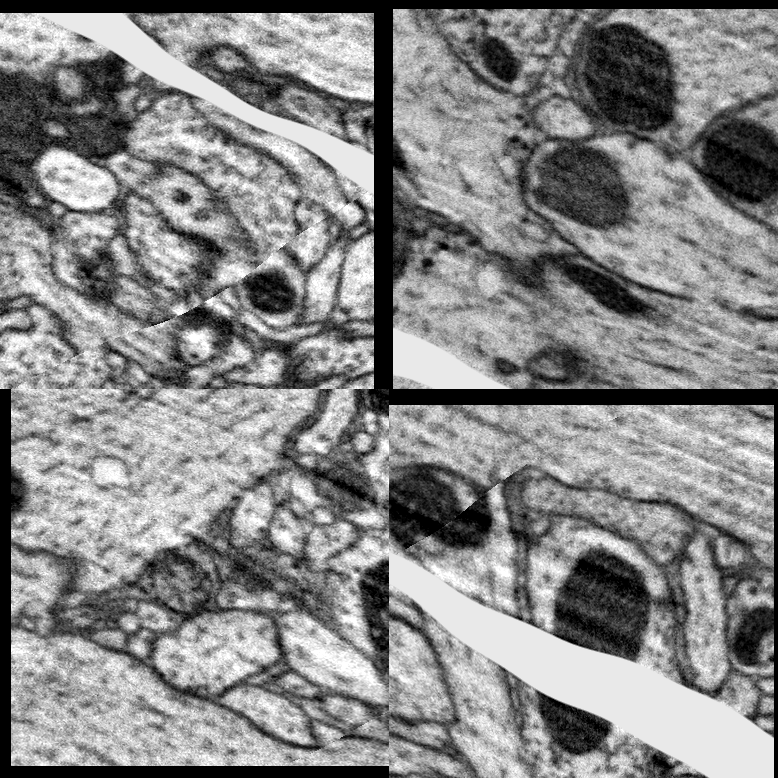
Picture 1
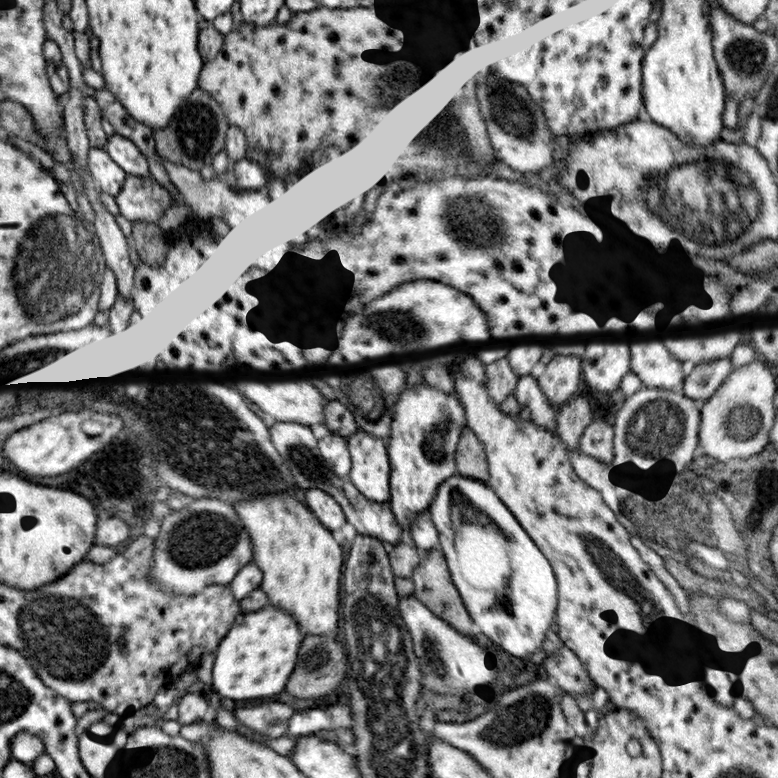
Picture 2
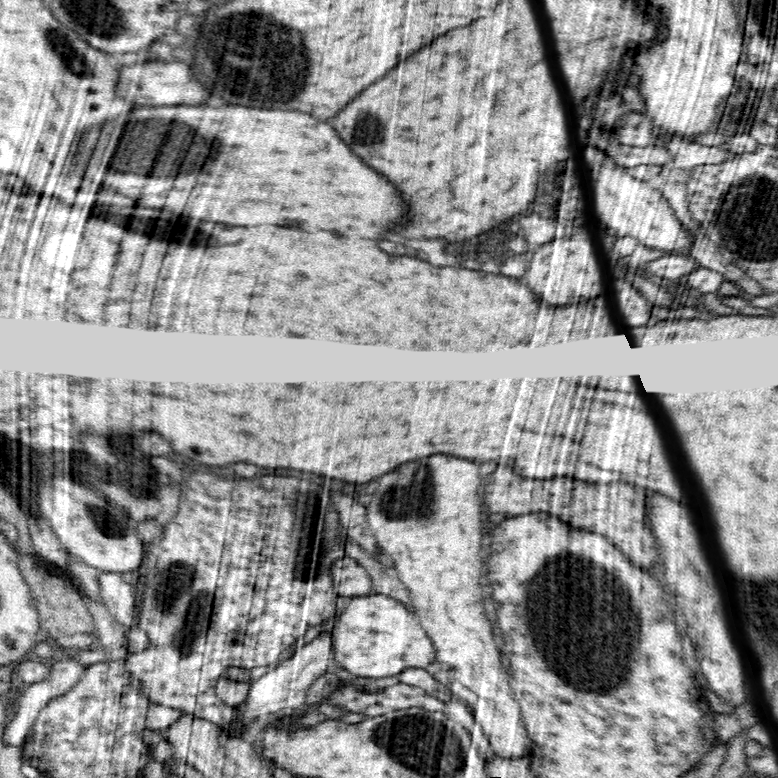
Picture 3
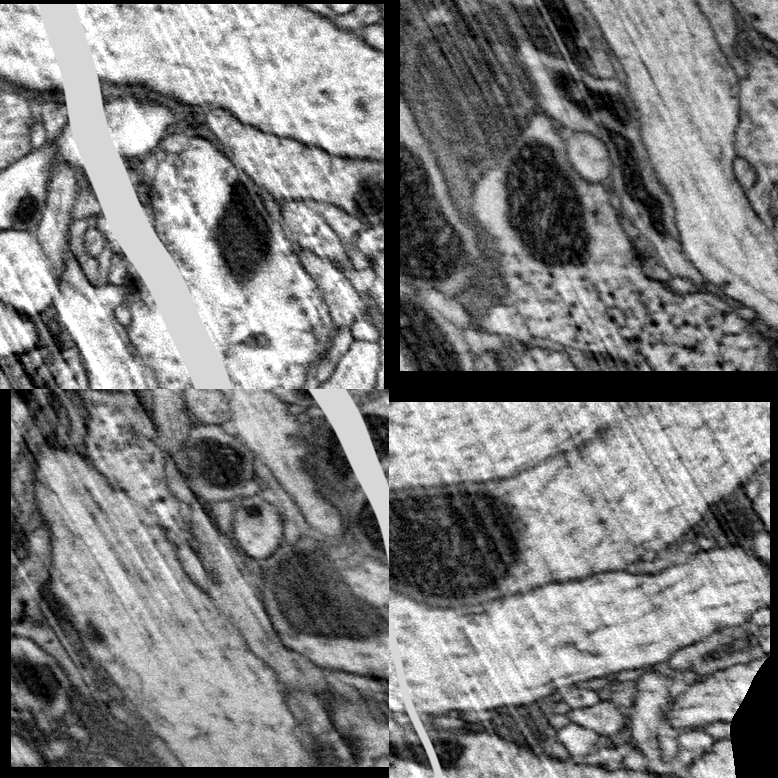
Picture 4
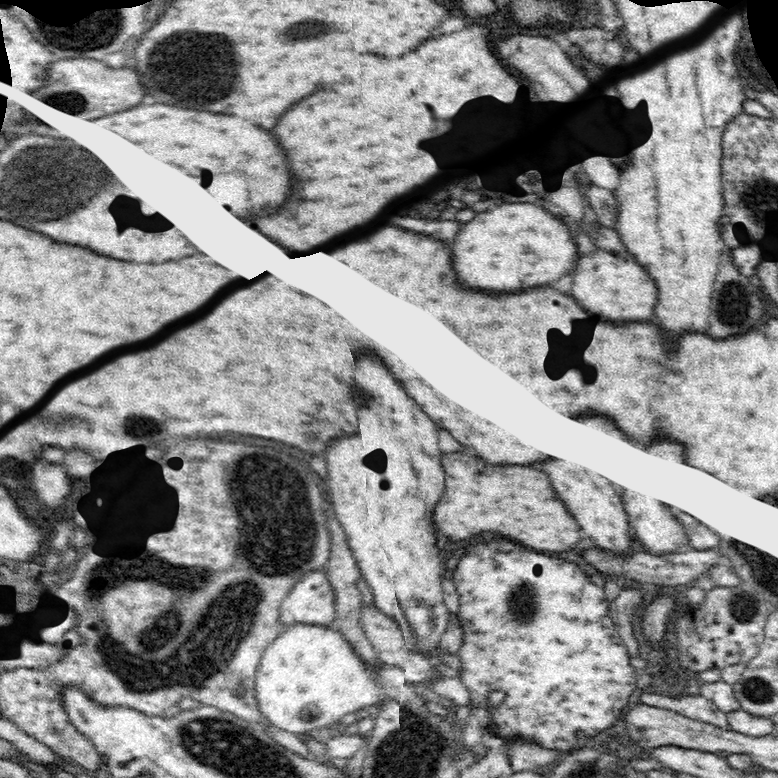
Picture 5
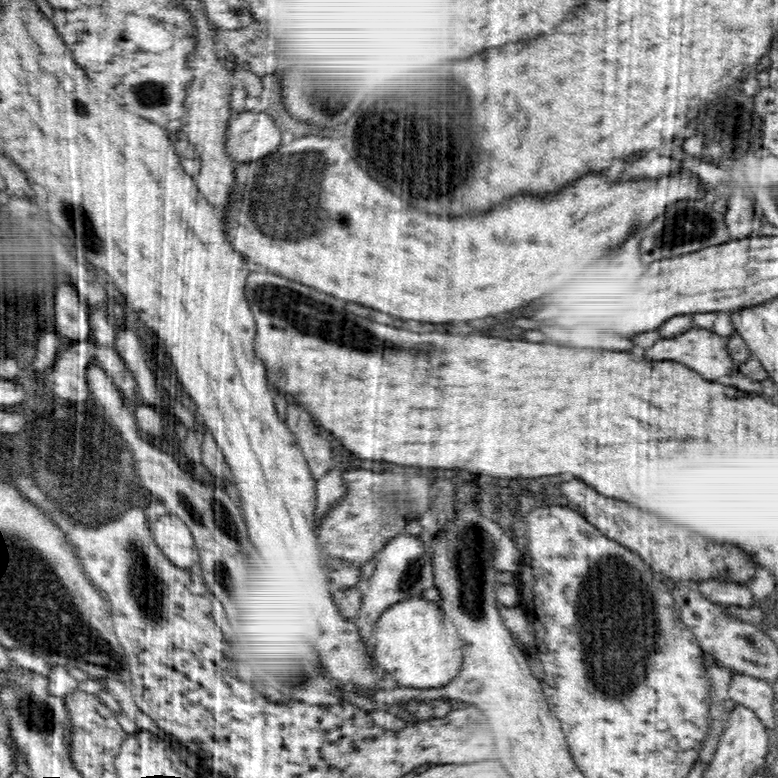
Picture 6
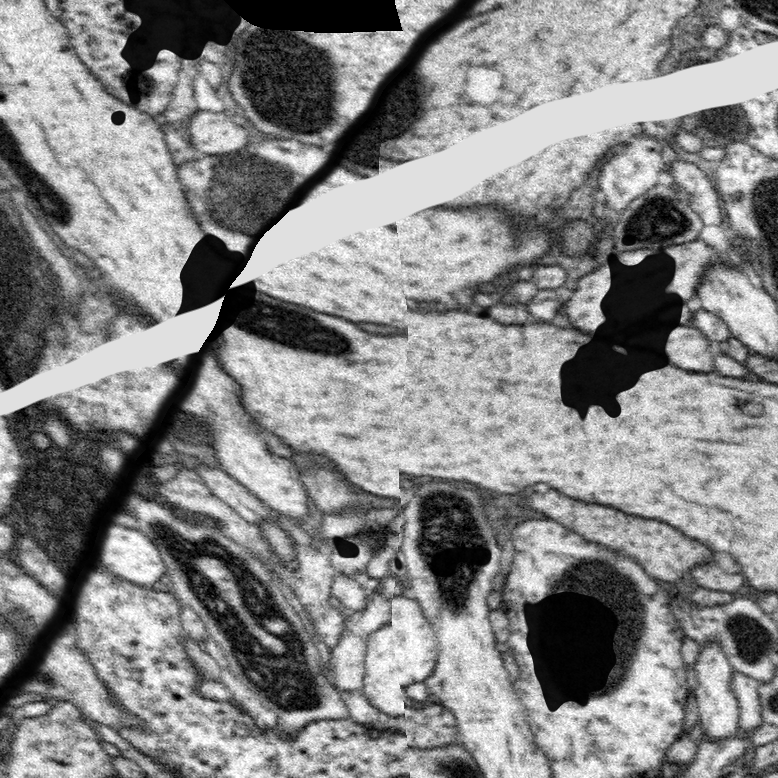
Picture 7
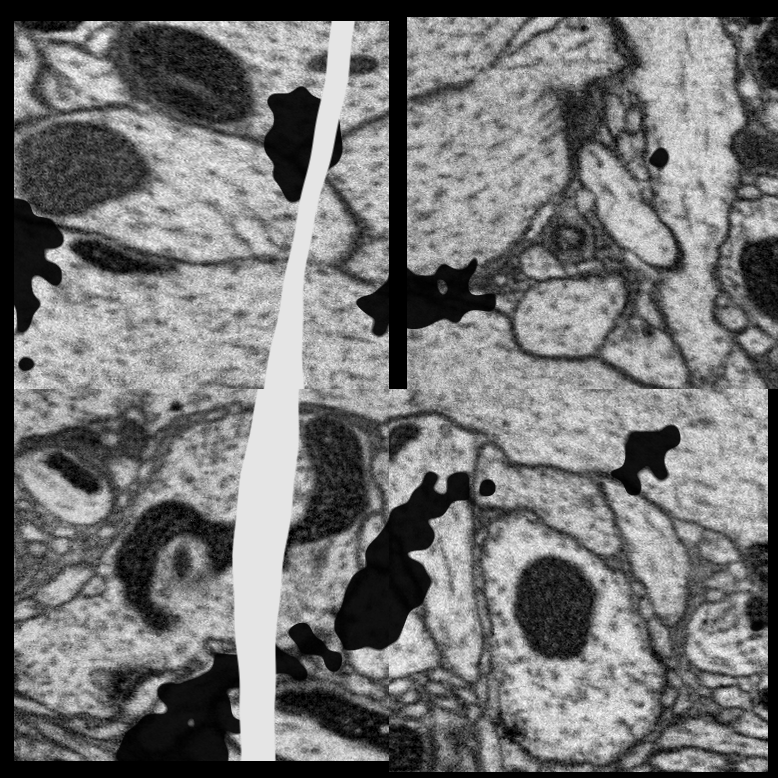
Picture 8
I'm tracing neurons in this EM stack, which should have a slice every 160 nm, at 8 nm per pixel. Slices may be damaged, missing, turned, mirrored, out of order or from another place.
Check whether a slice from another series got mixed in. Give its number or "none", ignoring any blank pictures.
2

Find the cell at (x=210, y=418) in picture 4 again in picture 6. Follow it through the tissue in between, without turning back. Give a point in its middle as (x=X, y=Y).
(x=228, y=13)

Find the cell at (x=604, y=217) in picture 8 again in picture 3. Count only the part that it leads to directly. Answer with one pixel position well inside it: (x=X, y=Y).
(x=632, y=206)

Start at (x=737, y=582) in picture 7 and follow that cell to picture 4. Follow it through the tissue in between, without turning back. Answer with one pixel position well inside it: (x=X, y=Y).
(x=347, y=225)

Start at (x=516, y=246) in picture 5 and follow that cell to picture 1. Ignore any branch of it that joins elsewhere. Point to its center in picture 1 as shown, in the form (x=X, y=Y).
(x=210, y=652)

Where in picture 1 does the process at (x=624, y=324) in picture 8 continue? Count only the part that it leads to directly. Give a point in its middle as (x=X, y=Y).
(x=272, y=713)

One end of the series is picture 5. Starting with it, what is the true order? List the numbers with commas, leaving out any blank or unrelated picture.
5, 8, 3, 1, 7, 6, 4

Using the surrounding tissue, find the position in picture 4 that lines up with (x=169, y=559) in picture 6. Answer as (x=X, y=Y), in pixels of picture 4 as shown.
(x=555, y=170)

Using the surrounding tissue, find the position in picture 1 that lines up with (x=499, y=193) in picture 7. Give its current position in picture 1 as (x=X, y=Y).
(x=127, y=539)

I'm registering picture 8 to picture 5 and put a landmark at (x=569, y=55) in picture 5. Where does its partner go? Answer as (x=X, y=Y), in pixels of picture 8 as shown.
(x=571, y=86)

